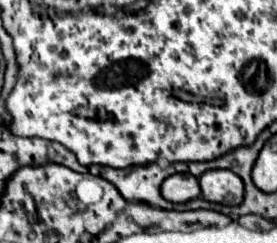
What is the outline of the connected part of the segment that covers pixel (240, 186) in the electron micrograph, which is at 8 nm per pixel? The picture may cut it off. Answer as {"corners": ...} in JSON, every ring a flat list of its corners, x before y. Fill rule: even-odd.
{"corners":[[208,170,200,176,202,198,208,202,238,206,244,200,244,182,230,170]]}

